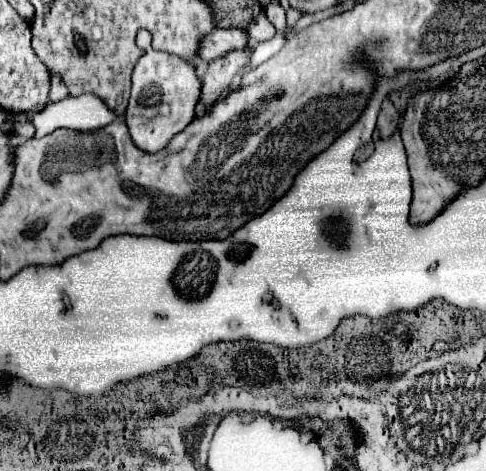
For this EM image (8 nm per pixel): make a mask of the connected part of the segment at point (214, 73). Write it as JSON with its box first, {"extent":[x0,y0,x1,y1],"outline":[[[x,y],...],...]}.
{"extent":[198,48,250,114],"outline":[[[246,48],[244,52],[230,52],[228,56],[224,56],[224,60],[210,62],[208,70],[202,76],[202,94],[198,102],[198,108],[202,108],[200,114],[208,112],[224,96],[234,74],[240,68],[244,68],[248,60],[250,60],[250,48]]]}

